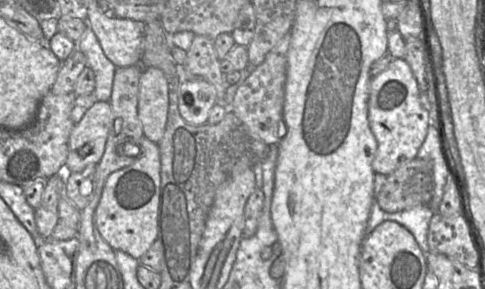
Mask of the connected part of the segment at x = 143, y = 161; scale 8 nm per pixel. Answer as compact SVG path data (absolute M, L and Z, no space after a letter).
M144 136L136 145L140 149L140 154L136 160L131 165L108 176L95 210L94 219L99 234L113 250L123 251L140 260L158 237L161 177L158 143L154 143Z

